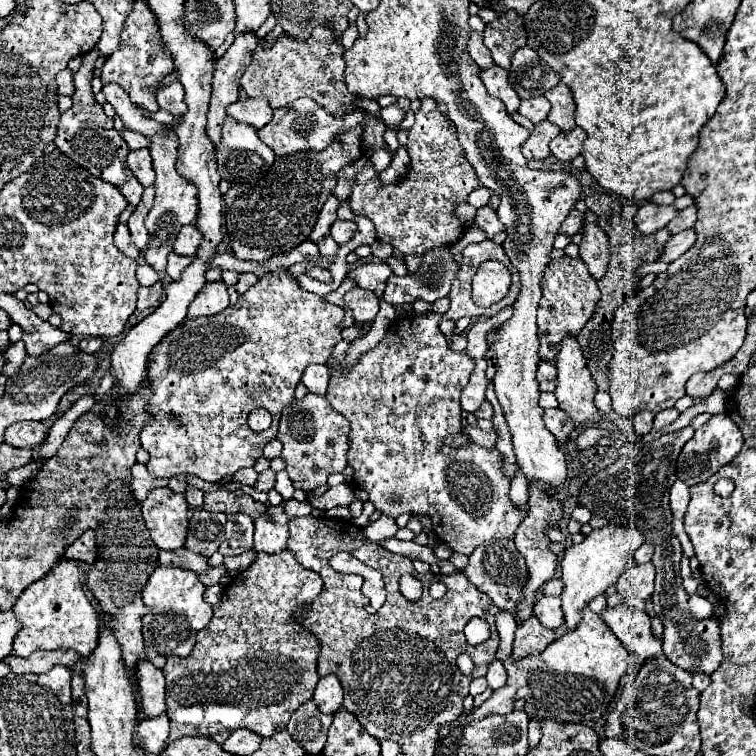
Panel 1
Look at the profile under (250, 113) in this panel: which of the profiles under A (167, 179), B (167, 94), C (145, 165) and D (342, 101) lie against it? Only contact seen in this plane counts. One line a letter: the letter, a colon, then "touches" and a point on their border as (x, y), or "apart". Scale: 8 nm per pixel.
A: apart
B: apart
C: apart
D: touches (265, 98)

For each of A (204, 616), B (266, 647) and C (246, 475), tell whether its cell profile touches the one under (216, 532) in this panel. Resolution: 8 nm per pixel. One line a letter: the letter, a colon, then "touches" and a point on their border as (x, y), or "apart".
A: apart
B: apart
C: apart

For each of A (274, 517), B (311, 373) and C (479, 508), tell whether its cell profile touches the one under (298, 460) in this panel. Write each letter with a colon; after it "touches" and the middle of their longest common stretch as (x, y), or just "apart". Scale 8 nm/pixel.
A: apart
B: touches (316, 394)
C: touches (348, 423)

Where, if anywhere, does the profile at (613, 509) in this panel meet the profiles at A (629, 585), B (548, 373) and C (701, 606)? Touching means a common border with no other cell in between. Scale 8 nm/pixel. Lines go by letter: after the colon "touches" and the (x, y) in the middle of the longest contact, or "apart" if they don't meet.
A: touches (654, 579)
B: apart
C: touches (692, 614)

